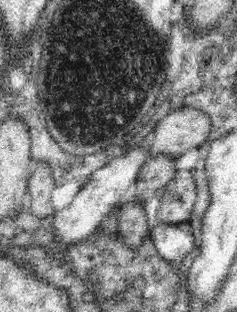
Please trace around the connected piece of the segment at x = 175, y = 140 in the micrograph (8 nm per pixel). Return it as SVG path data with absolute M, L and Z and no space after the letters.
M185 105L160 119L154 127L155 137L150 143L149 157L172 155L175 159L191 147L200 147L211 129L206 110Z

